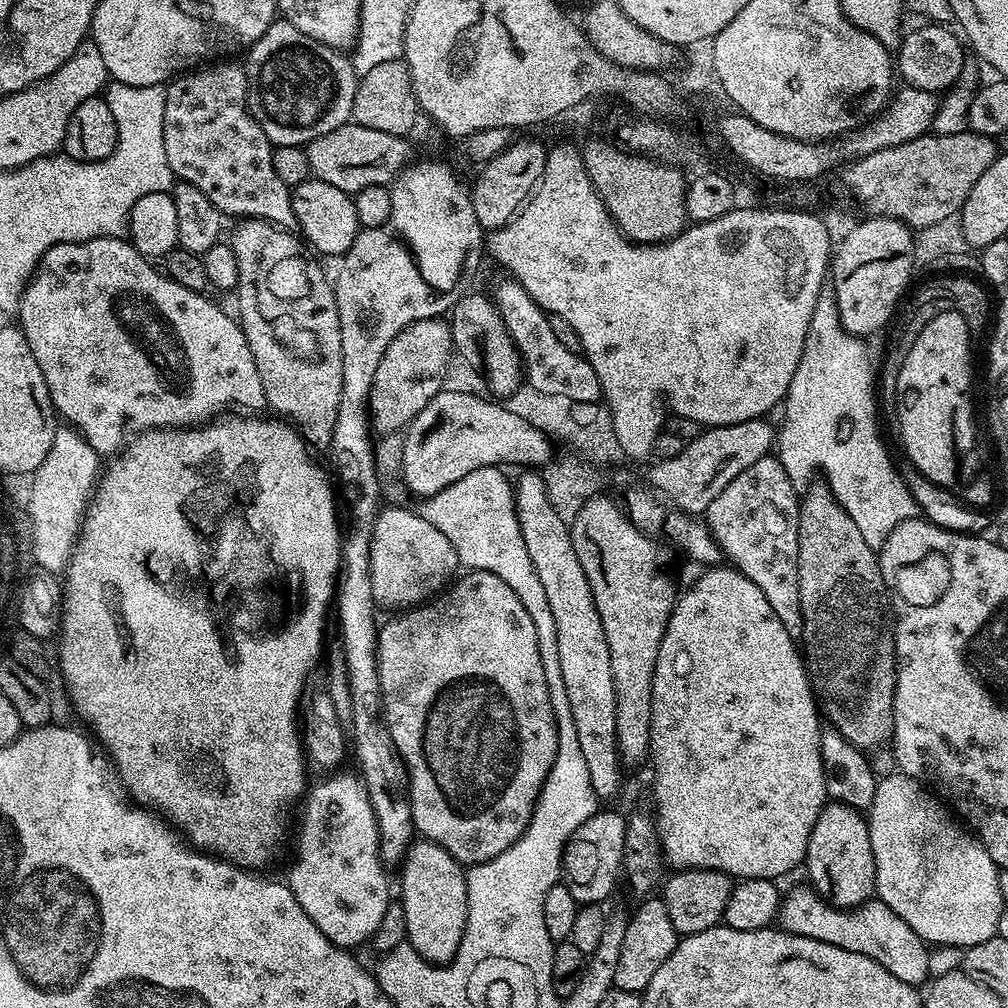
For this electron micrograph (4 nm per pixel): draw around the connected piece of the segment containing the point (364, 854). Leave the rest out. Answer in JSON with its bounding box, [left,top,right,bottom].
[286,770,388,950]

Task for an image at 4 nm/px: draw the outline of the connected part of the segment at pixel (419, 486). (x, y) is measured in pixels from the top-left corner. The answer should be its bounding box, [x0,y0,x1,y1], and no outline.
[400,390,553,498]

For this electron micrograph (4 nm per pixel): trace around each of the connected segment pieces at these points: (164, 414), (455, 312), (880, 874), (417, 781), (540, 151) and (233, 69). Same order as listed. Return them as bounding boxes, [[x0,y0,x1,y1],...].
[[18,236,266,454],[448,293,523,400],[866,770,1006,950],[376,570,558,866],[470,139,548,230],[164,62,296,229]]

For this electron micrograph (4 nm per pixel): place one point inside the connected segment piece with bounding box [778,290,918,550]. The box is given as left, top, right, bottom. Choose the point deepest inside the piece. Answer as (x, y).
(829, 412)

